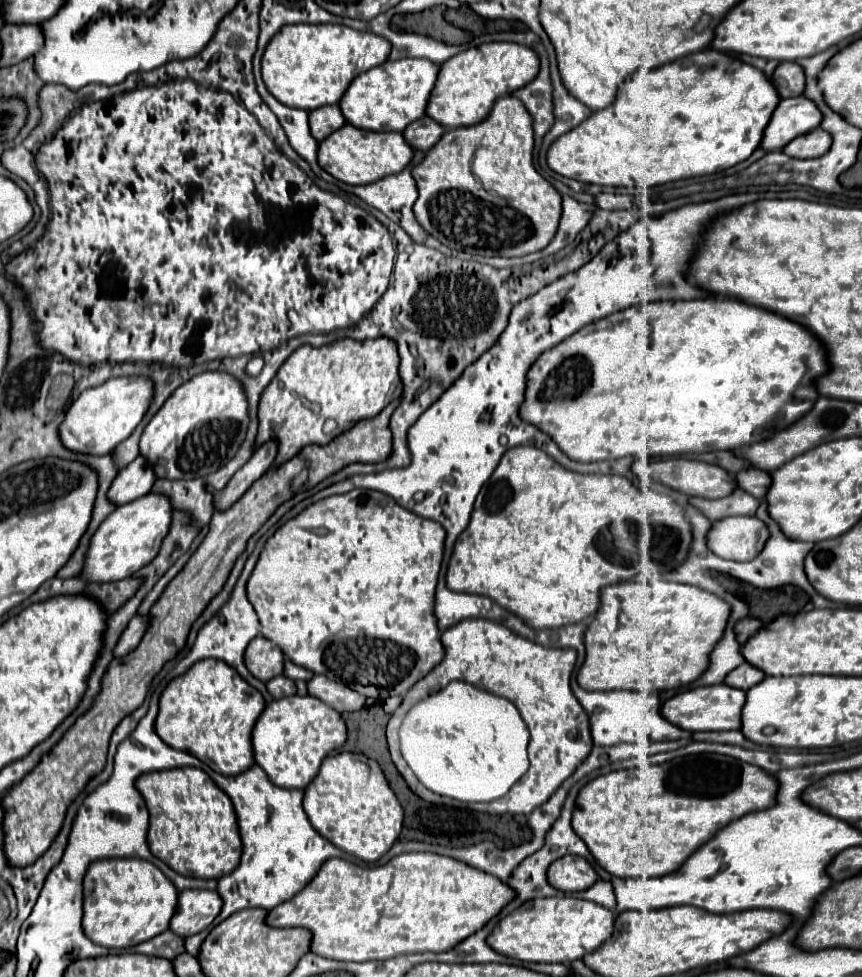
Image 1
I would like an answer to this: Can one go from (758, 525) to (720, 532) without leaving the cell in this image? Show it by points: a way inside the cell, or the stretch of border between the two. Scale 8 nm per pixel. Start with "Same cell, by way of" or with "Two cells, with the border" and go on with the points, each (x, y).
Same cell, by way of (739, 527)

